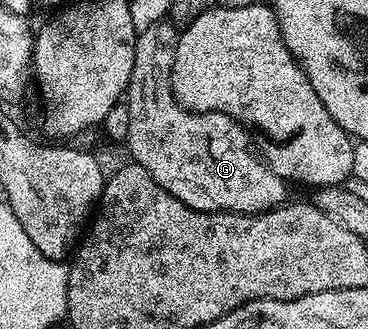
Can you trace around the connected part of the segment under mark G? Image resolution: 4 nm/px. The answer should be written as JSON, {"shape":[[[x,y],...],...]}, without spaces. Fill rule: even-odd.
{"shape":[[[171,21],[154,23],[149,25],[149,29],[136,34],[133,73],[125,96],[129,111],[125,147],[131,150],[130,158],[142,165],[157,185],[194,211],[234,211],[237,215],[262,215],[265,211],[282,207],[289,199],[288,180],[275,175],[271,166],[256,154],[248,128],[220,111],[191,111],[177,101],[171,84],[171,70],[179,36],[176,24]]]}

